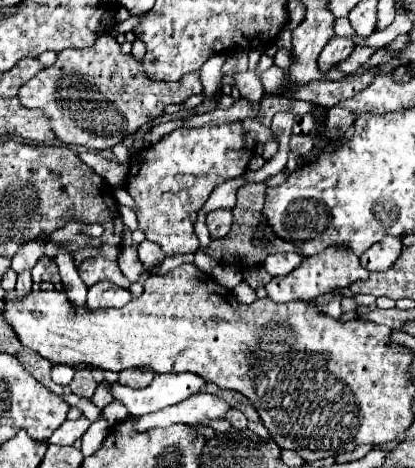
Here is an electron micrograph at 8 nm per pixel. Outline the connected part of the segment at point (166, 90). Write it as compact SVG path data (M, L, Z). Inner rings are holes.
M105 31L89 49L65 49L55 65L45 67L19 89L25 109L39 109L49 121L55 139L65 145L111 149L129 133L161 115L169 103L183 103L203 91L199 73L187 73L179 81L151 81L143 73L141 59L123 53L117 39Z

